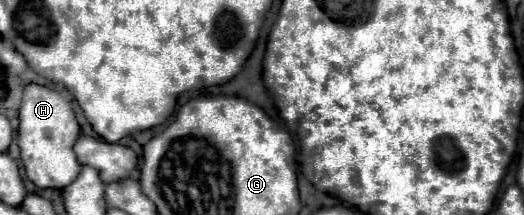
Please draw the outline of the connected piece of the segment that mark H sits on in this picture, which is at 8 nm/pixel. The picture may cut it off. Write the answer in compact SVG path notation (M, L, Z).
M29 84L23 92L23 104L19 108L19 132L17 132L17 144L21 148L21 162L25 166L27 178L37 188L65 188L79 176L81 164L75 158L73 144L81 134L79 122L75 118L75 112L71 108L71 102L65 100L59 92Z

